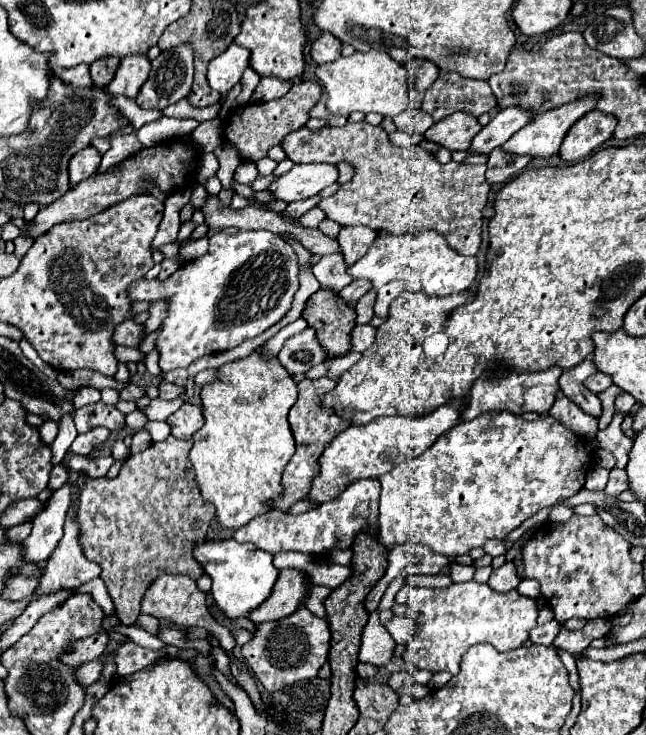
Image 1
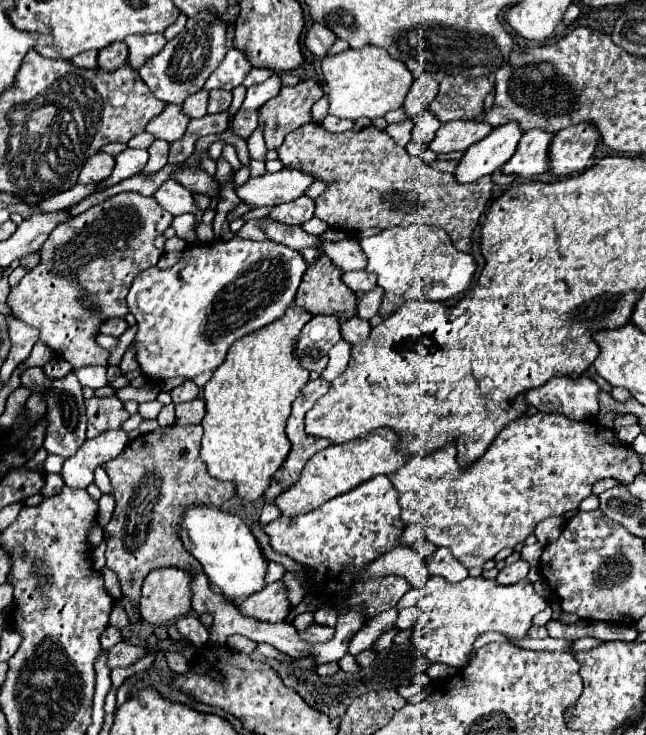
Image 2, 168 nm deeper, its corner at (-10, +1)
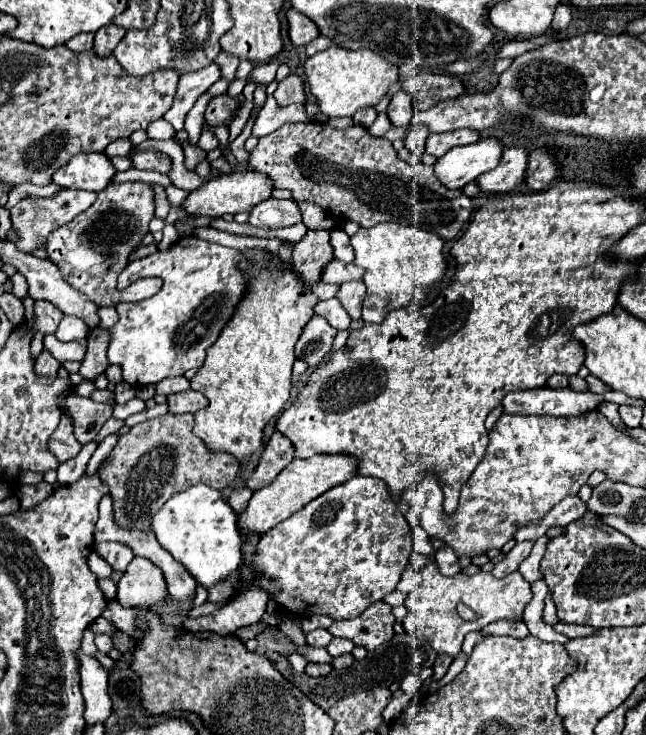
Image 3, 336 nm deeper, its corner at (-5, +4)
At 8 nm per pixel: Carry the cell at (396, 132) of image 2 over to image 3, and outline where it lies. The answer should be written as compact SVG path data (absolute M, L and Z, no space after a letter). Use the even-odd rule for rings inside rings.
M379 113L377 119L375 119L375 123L369 127L369 133L375 135L375 137L381 137L389 129L391 129L391 123L387 121L387 115L385 113Z

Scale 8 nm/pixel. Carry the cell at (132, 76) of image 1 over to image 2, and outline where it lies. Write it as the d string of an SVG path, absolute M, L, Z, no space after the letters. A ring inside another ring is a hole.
M162 34L126 36L124 42L128 44L128 50L130 50L130 54L128 54L128 64L130 64L130 68L134 68L134 70L138 70L150 56L156 56L156 54L164 48L164 44L166 44L166 40L164 40Z

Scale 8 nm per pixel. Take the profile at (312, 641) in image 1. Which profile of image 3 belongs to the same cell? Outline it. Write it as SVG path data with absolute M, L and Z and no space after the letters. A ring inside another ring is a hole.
M315 629L315 631L307 633L307 645L311 645L311 647L327 647L331 639L333 639L333 635L327 629Z

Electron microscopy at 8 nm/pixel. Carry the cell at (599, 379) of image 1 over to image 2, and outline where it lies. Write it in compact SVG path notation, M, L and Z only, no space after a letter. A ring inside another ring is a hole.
M580 376L576 380L572 378L552 378L544 386L532 388L526 392L526 400L530 406L538 408L540 412L558 412L572 420L590 420L598 414L598 396L602 388L592 380L590 376Z

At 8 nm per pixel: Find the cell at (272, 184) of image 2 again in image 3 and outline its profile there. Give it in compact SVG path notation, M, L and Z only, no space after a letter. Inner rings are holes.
M257 171L229 173L229 175L223 175L221 179L207 181L199 189L191 191L183 201L181 209L189 215L201 215L201 217L223 217L225 213L235 215L241 211L251 211L257 203L269 199L271 191L273 191L273 181L263 173L257 173Z

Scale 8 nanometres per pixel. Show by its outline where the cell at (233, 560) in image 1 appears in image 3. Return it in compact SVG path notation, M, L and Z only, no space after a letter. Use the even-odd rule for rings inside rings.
M195 485L169 497L161 511L151 517L151 531L159 545L169 551L173 559L181 563L203 587L223 581L241 565L243 537L237 527L237 515L213 487Z

